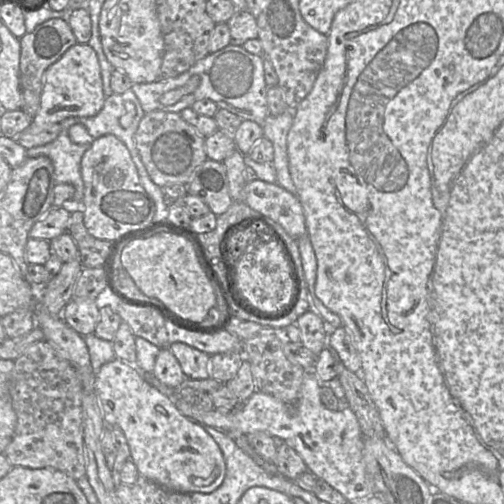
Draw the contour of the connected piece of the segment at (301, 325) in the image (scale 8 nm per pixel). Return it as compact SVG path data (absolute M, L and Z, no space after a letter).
M306 310L297 318L296 325L300 330L300 341L314 355L327 347L328 326L316 311Z

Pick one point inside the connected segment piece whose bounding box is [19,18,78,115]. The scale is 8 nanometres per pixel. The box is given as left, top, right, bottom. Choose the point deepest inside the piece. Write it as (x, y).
(40, 48)

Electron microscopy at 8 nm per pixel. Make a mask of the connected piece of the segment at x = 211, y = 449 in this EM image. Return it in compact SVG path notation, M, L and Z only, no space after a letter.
M116 357L103 364L96 371L95 390L106 425L115 425L122 430L129 445L130 460L136 465L141 477L170 491L186 494L192 494L195 492L208 494L215 491L223 483L226 475L226 463L219 445L200 423L189 419L180 413L173 398L160 393L156 388L148 384L141 376L139 370L137 370L133 365L134 364L129 364Z

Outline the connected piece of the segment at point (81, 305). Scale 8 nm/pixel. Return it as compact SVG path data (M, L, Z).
M73 298L63 309L61 318L82 336L94 334L100 308L87 298Z

